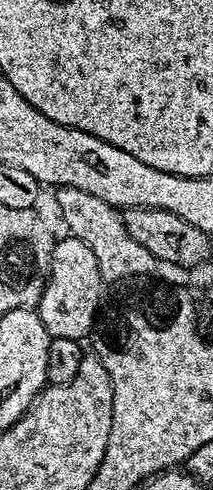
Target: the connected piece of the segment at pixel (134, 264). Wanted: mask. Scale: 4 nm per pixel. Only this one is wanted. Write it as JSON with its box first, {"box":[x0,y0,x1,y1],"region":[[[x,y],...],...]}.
{"box":[56,186,159,283],"region":[[[62,186],[56,191],[57,210],[65,221],[65,226],[72,237],[83,240],[87,248],[95,256],[95,264],[99,264],[102,283],[121,282],[124,278],[137,278],[140,274],[149,274],[159,266],[157,259],[139,244],[127,232],[122,211],[118,207],[107,204],[107,200],[99,200],[99,196],[91,196],[91,192],[83,192],[83,188]]]}

